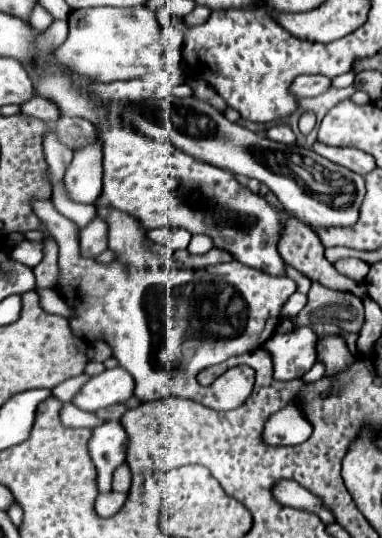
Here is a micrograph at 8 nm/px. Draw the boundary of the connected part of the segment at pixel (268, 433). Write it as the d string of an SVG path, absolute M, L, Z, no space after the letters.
M289 405L287 409L281 409L275 413L267 423L265 423L265 441L269 445L295 445L303 443L311 435L311 425L309 421L293 407Z

